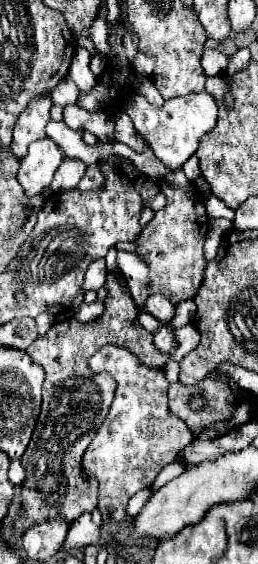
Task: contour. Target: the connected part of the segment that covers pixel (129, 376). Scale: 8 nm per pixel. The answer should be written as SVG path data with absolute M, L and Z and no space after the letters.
M115 345L101 347L89 359L89 367L95 373L111 373L117 381L117 391L103 427L85 451L83 469L99 479L97 507L103 522L121 522L125 519L127 501L137 491L149 487L157 473L177 459L181 447L193 441L193 435L167 407L169 381L163 369L149 369L133 353Z

